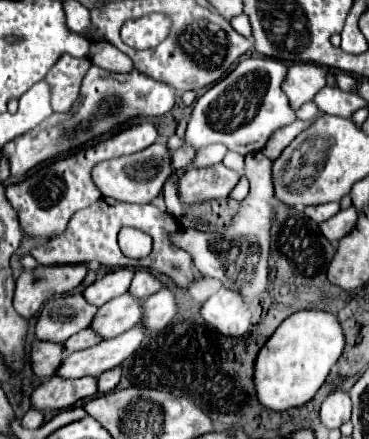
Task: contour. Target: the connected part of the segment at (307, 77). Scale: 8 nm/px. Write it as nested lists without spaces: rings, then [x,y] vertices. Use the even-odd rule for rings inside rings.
[[[296,63],[288,69],[288,75],[282,83],[282,91],[288,95],[292,109],[298,109],[302,103],[310,101],[326,85],[326,73],[318,65]]]

